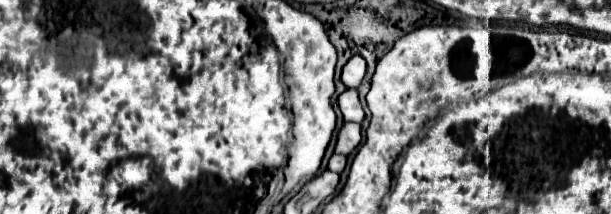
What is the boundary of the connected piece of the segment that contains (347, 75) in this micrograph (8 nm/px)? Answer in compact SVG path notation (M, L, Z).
M356 54L342 68L342 82L346 84L346 88L358 88L364 74L366 74L366 60Z

